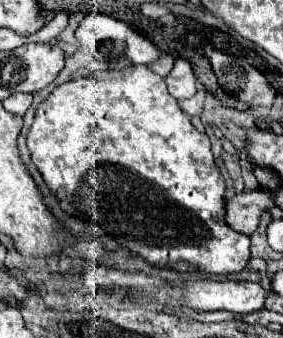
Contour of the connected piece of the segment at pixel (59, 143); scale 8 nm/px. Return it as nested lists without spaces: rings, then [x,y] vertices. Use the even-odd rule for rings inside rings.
[[[127,67],[127,69],[123,69],[123,71],[95,71],[95,73],[91,73],[89,77],[79,77],[79,79],[73,79],[73,81],[67,81],[67,83],[63,83],[63,85],[59,85],[59,87],[55,87],[53,91],[51,91],[51,95],[37,107],[37,113],[35,113],[35,121],[33,121],[33,125],[31,125],[31,129],[29,129],[29,133],[27,133],[27,147],[29,147],[29,153],[31,153],[31,161],[35,163],[35,167],[39,169],[39,173],[43,175],[43,179],[45,179],[45,183],[47,183],[47,187],[49,187],[49,191],[57,197],[57,201],[59,201],[59,205],[61,205],[61,209],[65,211],[65,213],[69,213],[69,215],[73,215],[73,217],[81,217],[81,219],[89,219],[91,223],[99,223],[119,245],[123,245],[129,253],[133,253],[133,255],[137,255],[137,257],[141,257],[143,261],[147,261],[149,265],[153,265],[153,267],[161,267],[161,269],[173,269],[173,271],[177,271],[177,273],[205,273],[205,275],[233,275],[233,273],[241,273],[245,267],[247,267],[247,263],[249,263],[249,259],[251,259],[251,239],[245,235],[245,233],[239,233],[239,231],[235,231],[235,229],[231,229],[229,225],[227,225],[227,221],[225,221],[225,213],[227,213],[227,207],[225,207],[225,179],[223,179],[223,175],[221,175],[221,171],[219,171],[219,167],[215,165],[215,161],[213,161],[213,153],[211,153],[211,145],[209,145],[211,141],[209,141],[209,137],[205,135],[205,133],[199,133],[193,125],[191,125],[191,119],[189,119],[189,115],[179,107],[179,103],[177,103],[177,99],[175,97],[171,97],[169,95],[169,91],[167,91],[167,85],[165,85],[165,79],[163,77],[159,77],[159,75],[155,75],[149,67]]]

